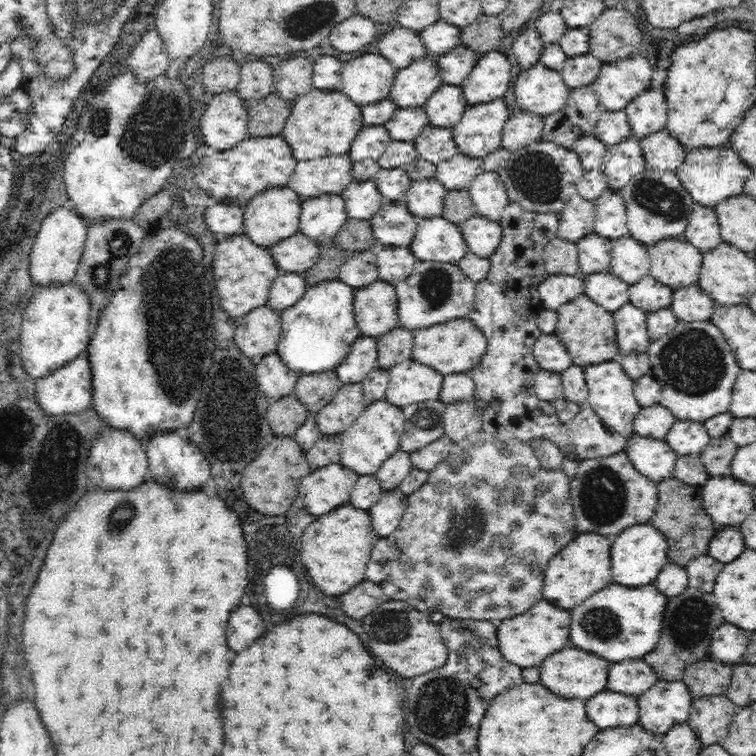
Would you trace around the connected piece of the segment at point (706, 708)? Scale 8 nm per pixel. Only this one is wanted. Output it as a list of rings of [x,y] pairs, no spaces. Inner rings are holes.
[[[724,695],[693,697],[688,724],[698,735],[702,746],[722,744],[738,706]]]

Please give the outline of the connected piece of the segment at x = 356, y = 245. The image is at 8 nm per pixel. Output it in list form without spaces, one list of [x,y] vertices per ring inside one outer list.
[[[350,217],[345,220],[332,242],[347,253],[368,249],[376,250],[378,247],[370,221]]]

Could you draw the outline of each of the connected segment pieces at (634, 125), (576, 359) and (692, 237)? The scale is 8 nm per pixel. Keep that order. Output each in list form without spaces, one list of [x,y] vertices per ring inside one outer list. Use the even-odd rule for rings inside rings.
[[[664,84],[652,86],[648,92],[626,105],[625,112],[631,127],[631,136],[641,139],[665,129],[667,124]]]
[[[582,293],[576,296],[574,300],[562,304],[557,313],[558,324],[556,324],[554,334],[566,345],[574,365],[585,367],[617,359],[618,343],[615,340],[616,330],[613,312],[604,310],[602,306]]]
[[[694,203],[682,238],[703,253],[716,248],[723,240],[715,209]]]

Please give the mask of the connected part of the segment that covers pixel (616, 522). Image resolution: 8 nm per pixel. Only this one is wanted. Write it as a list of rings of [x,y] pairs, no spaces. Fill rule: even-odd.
[[[620,451],[609,457],[579,461],[577,472],[570,481],[570,500],[573,506],[574,520],[580,533],[621,534],[626,528],[644,524],[651,520],[658,502],[657,483],[640,474],[634,468],[626,451]]]

